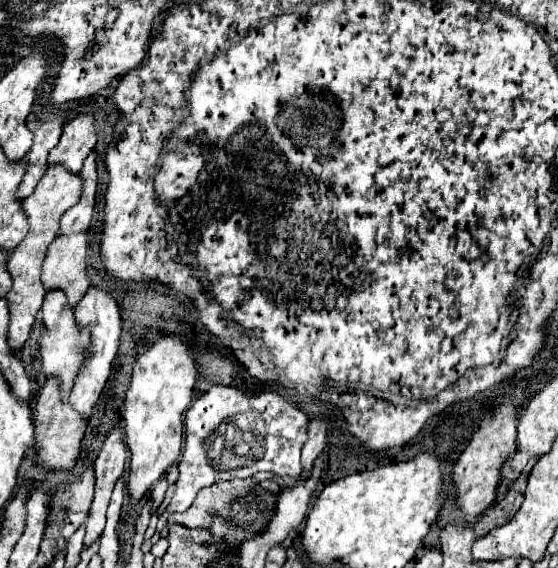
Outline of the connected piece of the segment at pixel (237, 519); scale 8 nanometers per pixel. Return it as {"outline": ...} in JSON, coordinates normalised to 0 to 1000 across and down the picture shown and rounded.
{"outline":[[[455,840],[412,843],[412,847],[387,847],[373,861],[362,861],[351,882],[344,886],[344,893],[330,903],[312,903],[308,914],[341,931],[348,928],[376,931],[380,945],[369,952],[369,960],[391,956],[391,960],[401,960],[401,967],[409,970],[423,970],[437,952],[444,952],[444,945],[452,945],[452,938],[466,938],[466,931],[480,924],[480,917],[487,914],[491,893],[495,893],[491,868],[466,857],[466,850],[459,850]]]}

